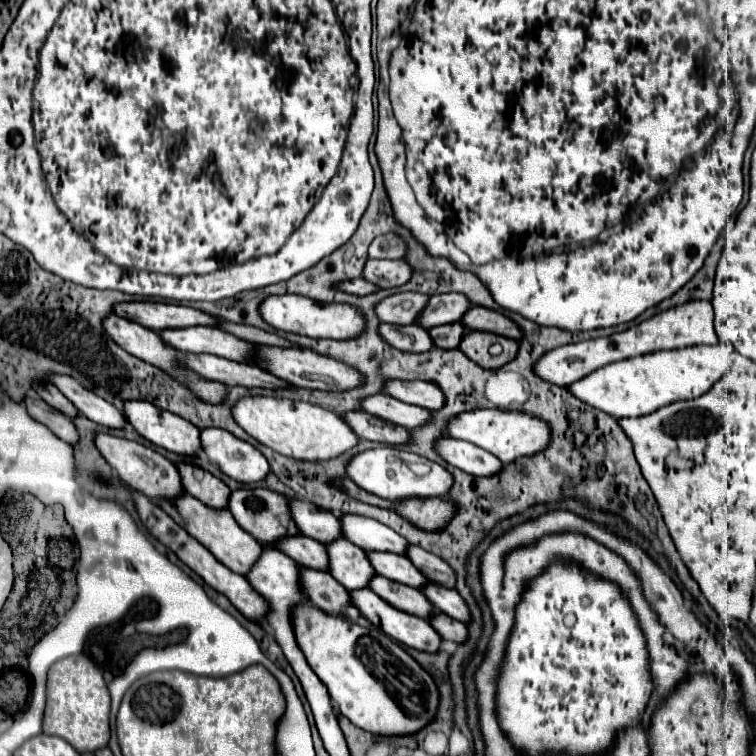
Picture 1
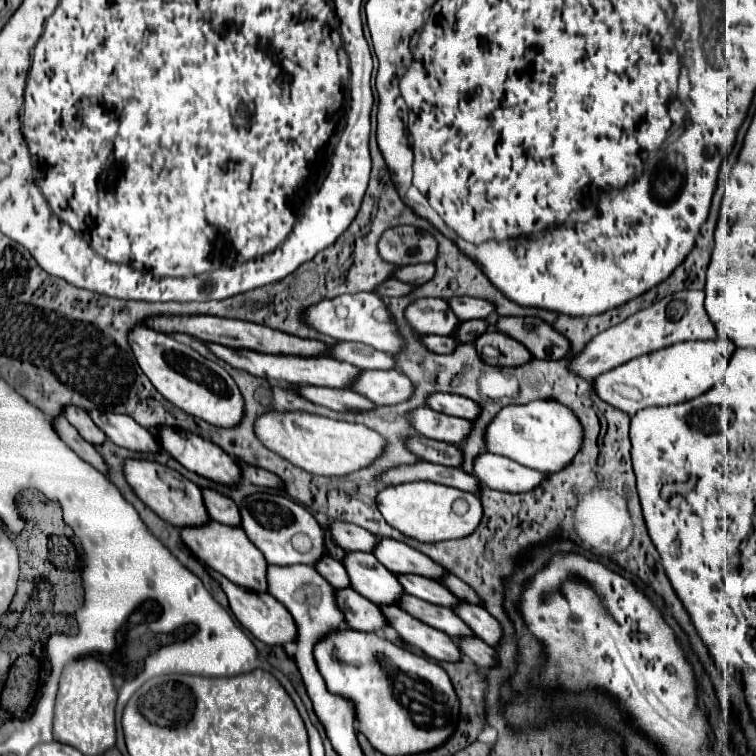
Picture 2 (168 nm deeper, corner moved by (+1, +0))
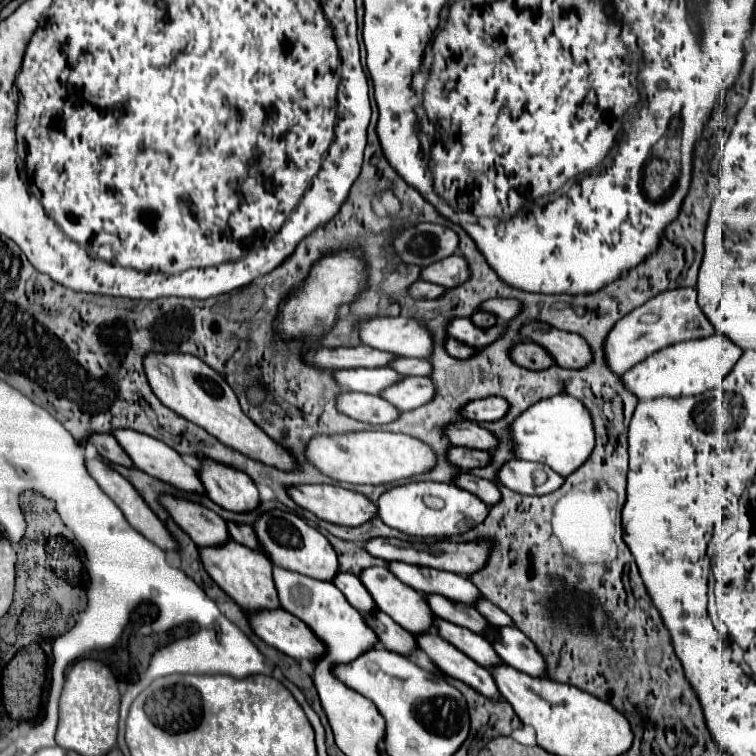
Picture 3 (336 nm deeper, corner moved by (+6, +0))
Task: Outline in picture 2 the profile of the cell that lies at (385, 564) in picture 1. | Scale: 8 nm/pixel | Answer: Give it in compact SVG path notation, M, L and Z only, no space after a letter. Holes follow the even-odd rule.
M413 573L397 575L397 581L409 595L423 599L427 603L443 605L443 607L453 607L457 603L457 597L441 581L431 581L429 577L419 577Z

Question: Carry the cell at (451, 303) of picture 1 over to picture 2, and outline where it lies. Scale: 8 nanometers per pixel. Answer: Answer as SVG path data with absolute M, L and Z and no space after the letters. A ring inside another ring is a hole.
M451 297L451 311L459 321L469 319L485 319L489 313L493 313L493 305L483 299L471 299L471 297Z

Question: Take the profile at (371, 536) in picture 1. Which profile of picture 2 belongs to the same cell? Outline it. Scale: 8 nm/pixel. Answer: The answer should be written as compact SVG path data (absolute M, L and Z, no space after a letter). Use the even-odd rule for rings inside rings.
M379 537L379 545L373 553L393 573L417 573L431 579L441 579L445 569L431 561L421 551L391 537Z

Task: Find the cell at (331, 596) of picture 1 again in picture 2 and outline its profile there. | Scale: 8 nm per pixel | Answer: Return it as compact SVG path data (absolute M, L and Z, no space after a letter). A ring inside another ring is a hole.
M351 587L335 591L335 603L341 609L345 623L357 631L375 631L385 625L379 605L367 601L363 595L355 593Z

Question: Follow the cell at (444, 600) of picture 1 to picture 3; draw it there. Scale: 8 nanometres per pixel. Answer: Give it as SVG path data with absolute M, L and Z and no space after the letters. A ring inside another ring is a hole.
M500 627L498 635L496 631L490 633L488 641L494 645L496 653L506 661L506 665L534 677L546 673L546 663L542 653L538 653L536 645L520 629Z

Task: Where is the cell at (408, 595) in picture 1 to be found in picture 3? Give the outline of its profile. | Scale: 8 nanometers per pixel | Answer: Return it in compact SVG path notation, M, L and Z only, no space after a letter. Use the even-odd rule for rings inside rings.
M436 619L434 621L434 627L440 631L440 637L450 641L454 647L458 647L462 653L466 653L470 659L474 659L478 665L486 667L486 669L492 669L494 665L502 665L504 661L498 659L498 653L494 651L494 647L480 635L468 631L468 629L462 629L460 625L452 625L444 619Z

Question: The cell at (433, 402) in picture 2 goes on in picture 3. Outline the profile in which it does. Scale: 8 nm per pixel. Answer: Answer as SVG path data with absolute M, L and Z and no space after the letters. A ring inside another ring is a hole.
M486 397L486 399L472 401L462 409L462 413L474 423L482 423L482 421L502 419L508 413L508 409L510 409L510 403L504 397Z

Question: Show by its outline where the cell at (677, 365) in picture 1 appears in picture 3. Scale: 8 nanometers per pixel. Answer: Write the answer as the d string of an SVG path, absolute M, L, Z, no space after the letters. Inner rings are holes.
M710 335L706 339L682 341L670 347L660 349L650 355L638 367L634 365L630 371L622 375L622 381L628 391L632 391L640 401L656 399L656 397L682 397L682 395L700 395L704 391L716 389L722 379L732 371L732 365L742 355L742 349L734 345L726 335Z

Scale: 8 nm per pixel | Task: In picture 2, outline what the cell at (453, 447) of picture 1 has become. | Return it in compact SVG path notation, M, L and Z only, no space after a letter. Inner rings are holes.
M479 453L473 461L473 475L489 489L523 493L537 487L547 473L527 469L507 457L493 453Z

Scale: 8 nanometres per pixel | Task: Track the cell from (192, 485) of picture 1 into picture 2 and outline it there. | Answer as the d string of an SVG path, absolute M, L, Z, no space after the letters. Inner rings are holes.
M201 489L201 493L207 505L207 513L211 513L211 519L225 525L241 525L239 509L231 497L223 495L217 489Z

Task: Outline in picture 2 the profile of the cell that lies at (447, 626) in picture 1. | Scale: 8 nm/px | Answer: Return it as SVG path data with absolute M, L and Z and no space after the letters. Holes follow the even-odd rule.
M477 635L461 637L459 649L461 649L463 657L469 657L475 665L481 665L481 667L495 665L495 649L491 645L487 645L483 639L479 639Z

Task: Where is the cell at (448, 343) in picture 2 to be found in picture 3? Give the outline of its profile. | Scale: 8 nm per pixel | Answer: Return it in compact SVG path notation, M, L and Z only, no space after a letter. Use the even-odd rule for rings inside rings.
M448 339L446 349L452 357L458 357L458 359L470 359L478 351L476 347L470 347L470 345L466 345L462 341L456 341L456 339Z

